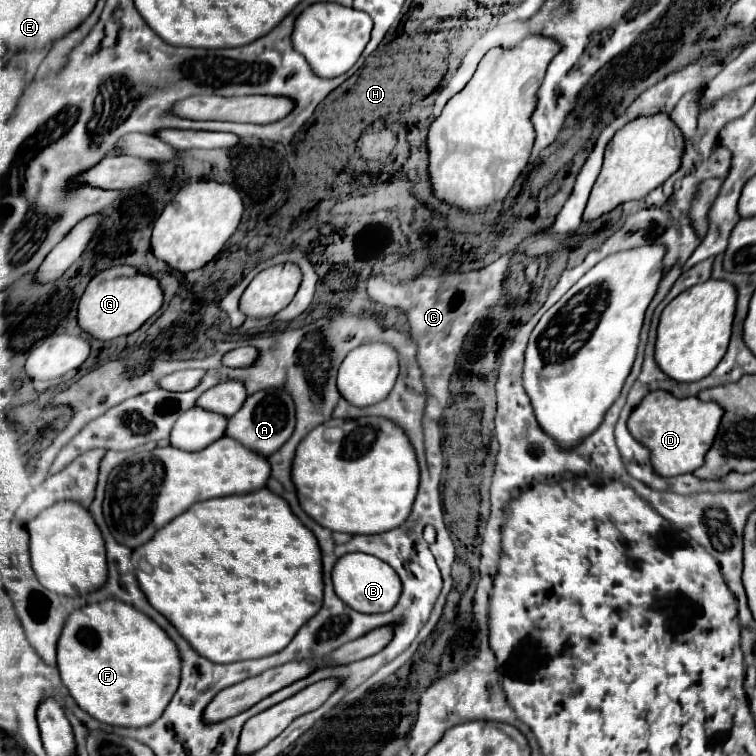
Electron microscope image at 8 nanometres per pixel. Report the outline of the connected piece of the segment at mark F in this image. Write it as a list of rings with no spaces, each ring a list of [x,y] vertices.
[[[119,600],[89,604],[67,618],[67,626],[57,642],[57,666],[63,684],[81,710],[103,724],[125,728],[143,728],[159,720],[179,688],[181,672],[179,650],[175,650],[167,634],[151,618]]]

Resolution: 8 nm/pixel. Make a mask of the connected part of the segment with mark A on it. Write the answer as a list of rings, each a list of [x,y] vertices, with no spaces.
[[[261,390],[245,400],[241,410],[229,418],[225,436],[235,438],[247,450],[253,450],[259,456],[269,458],[275,450],[279,450],[291,436],[295,428],[295,408],[291,396],[285,390]]]

